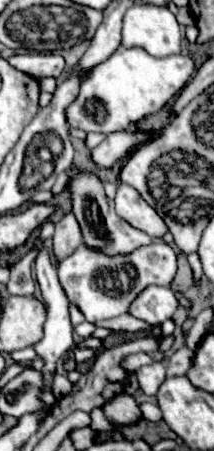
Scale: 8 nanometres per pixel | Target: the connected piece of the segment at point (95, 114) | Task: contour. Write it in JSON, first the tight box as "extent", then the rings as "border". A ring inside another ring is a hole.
{"extent":[67,47,193,133],"border":[[[119,47],[111,59],[97,65],[89,79],[81,85],[79,97],[67,109],[67,121],[71,127],[83,129],[85,133],[125,131],[131,123],[139,123],[145,117],[161,111],[175,95],[181,93],[193,71],[193,59],[185,55],[157,59],[143,49]]]}

